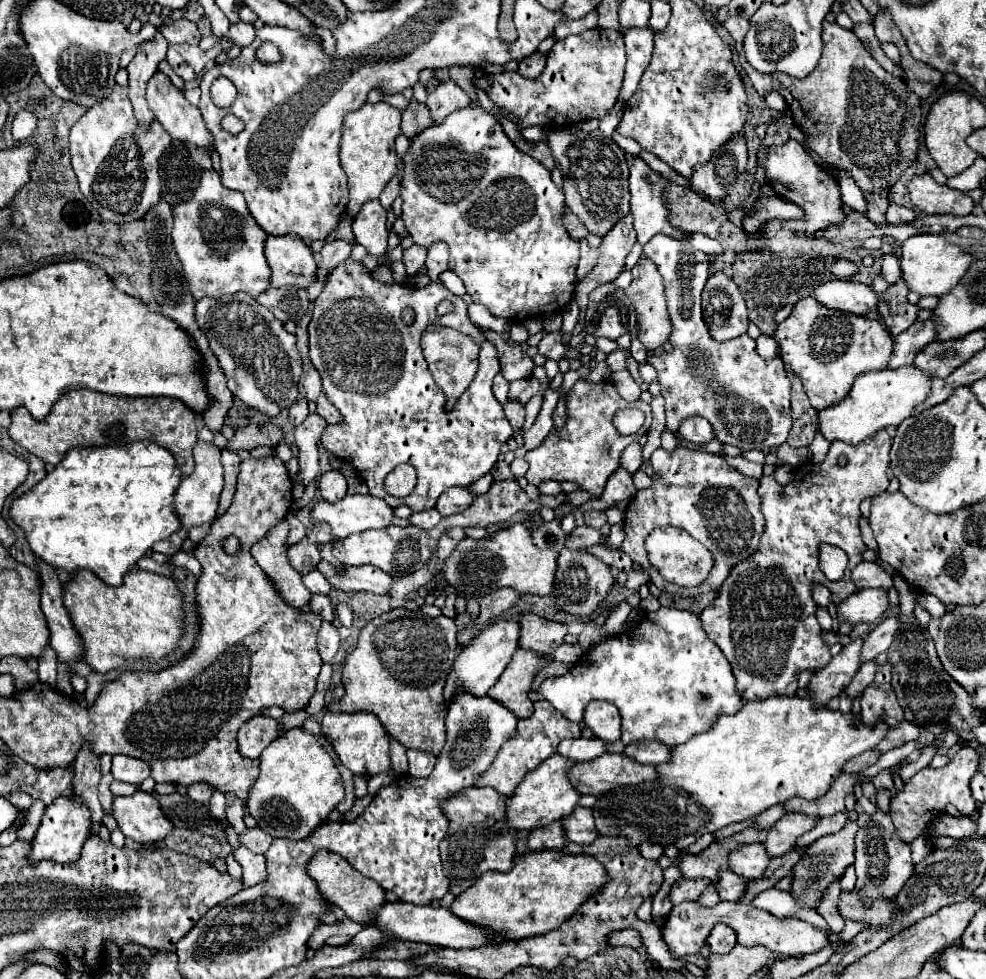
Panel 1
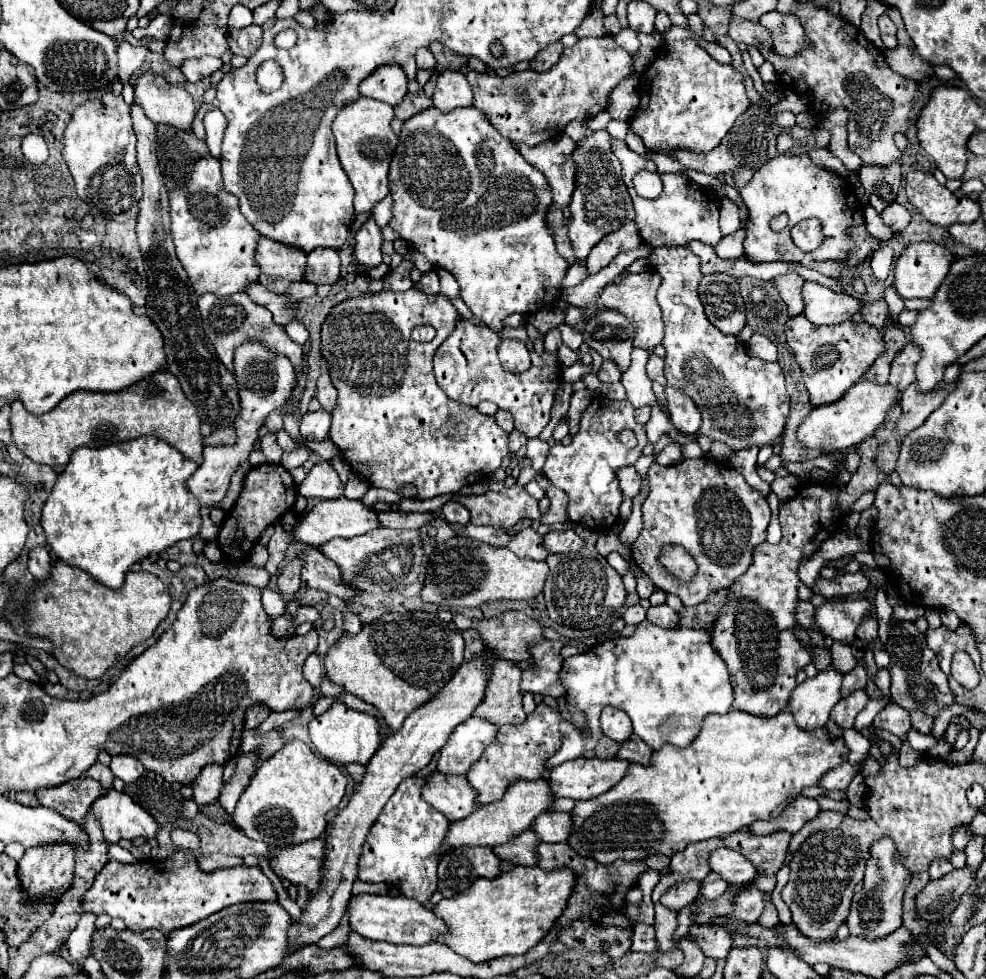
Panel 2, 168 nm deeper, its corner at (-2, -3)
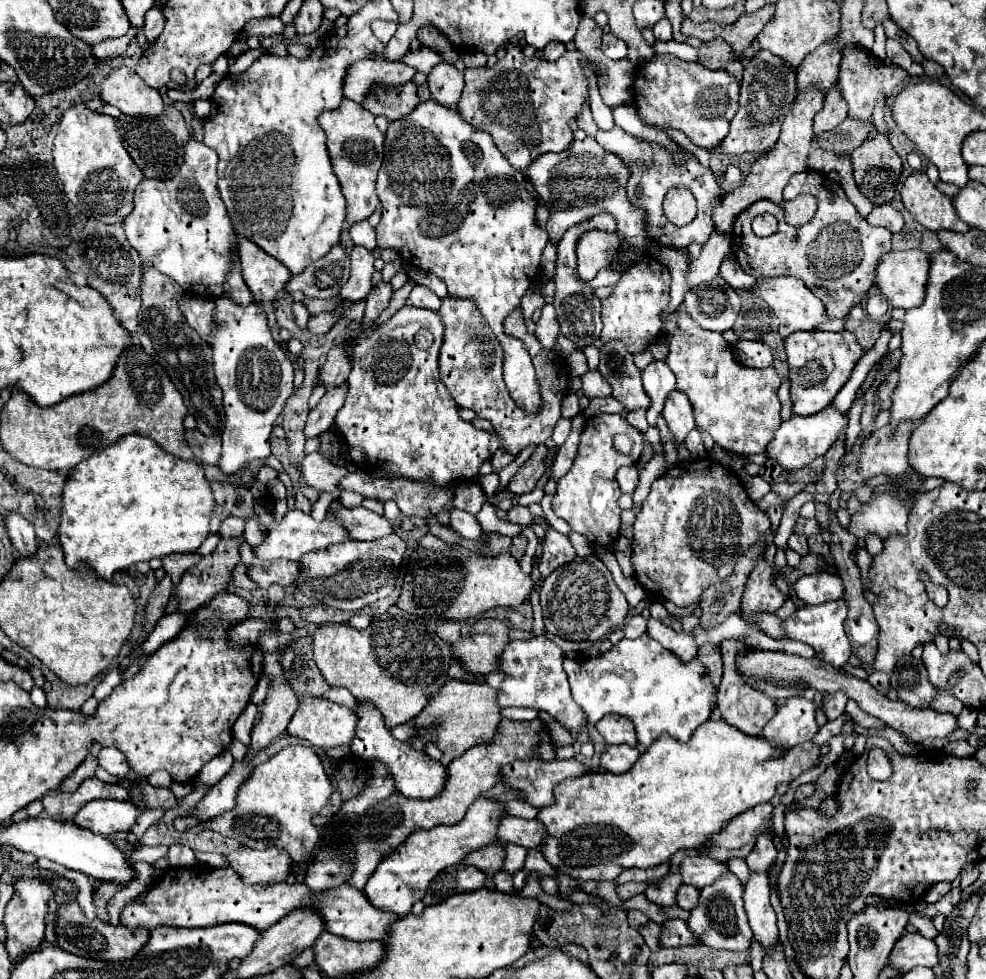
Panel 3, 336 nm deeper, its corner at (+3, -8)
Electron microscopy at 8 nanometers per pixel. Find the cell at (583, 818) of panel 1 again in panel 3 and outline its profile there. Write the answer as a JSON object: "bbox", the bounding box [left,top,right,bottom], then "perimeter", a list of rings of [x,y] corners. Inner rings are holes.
{"bbox":[498,816,546,850],"perimeter":[[[502,816],[498,824],[498,842],[500,844],[518,844],[524,848],[540,850],[540,844],[544,838],[546,838],[546,830],[544,830],[544,824],[538,820]]]}

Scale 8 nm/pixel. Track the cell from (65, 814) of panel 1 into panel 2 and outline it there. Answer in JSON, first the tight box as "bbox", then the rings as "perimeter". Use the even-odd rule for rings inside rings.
{"bbox":[19,843,73,897],"perimeter":[[[51,843],[51,847],[31,847],[19,861],[19,879],[27,895],[43,897],[53,891],[65,893],[73,883],[73,847]]]}

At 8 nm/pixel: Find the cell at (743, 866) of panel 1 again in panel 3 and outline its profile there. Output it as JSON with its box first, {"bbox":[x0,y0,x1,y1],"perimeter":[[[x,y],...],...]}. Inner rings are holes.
{"bbox":[680,856,728,888],"perimeter":[[[688,856],[680,862],[680,876],[684,884],[692,884],[696,888],[704,888],[706,884],[712,884],[718,876],[722,876],[728,870],[726,864],[716,862],[708,856]]]}

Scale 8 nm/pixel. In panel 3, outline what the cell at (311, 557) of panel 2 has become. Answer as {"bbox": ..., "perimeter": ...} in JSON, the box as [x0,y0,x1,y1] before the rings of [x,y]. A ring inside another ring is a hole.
{"bbox":[240,543,300,588],"perimeter":[[[244,543],[240,546],[240,556],[242,564],[246,568],[246,574],[250,580],[254,580],[260,588],[270,588],[272,584],[280,586],[292,586],[300,574],[300,568],[296,562],[286,562],[286,560],[260,560],[250,544]]]}

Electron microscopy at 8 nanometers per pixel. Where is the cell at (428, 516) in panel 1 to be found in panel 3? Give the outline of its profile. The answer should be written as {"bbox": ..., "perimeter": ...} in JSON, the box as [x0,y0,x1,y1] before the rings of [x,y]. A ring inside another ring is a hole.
{"bbox":[334,506,392,540],"perimeter":[[[340,506],[338,512],[334,512],[334,520],[340,524],[346,524],[346,530],[350,532],[352,540],[378,540],[388,534],[392,534],[392,526],[384,516],[378,516],[364,506],[356,508],[344,508]]]}

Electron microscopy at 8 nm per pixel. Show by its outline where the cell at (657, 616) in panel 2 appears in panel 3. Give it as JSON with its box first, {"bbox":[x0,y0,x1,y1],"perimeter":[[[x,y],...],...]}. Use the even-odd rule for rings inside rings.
{"bbox":[648,618,696,662],"perimeter":[[[650,618],[648,620],[648,634],[658,640],[666,650],[676,654],[682,662],[690,662],[696,656],[696,642],[694,636],[688,632],[676,632],[668,626],[664,626],[660,620]]]}

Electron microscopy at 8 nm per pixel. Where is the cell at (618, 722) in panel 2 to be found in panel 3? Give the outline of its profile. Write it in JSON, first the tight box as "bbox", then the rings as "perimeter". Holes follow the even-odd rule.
{"bbox":[596,714,638,746],"perimeter":[[[608,714],[596,724],[596,728],[602,734],[602,738],[606,740],[606,744],[628,744],[628,746],[638,744],[634,724],[632,724],[632,720],[626,720],[626,716]]]}

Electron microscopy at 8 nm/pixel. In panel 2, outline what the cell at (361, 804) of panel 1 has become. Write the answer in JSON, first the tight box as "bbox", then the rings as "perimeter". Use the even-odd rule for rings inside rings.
{"bbox":[269,839,325,891],"perimeter":[[[313,839],[311,843],[299,843],[281,849],[275,857],[269,857],[273,871],[293,885],[303,885],[309,891],[319,891],[323,887],[323,851],[325,839]]]}

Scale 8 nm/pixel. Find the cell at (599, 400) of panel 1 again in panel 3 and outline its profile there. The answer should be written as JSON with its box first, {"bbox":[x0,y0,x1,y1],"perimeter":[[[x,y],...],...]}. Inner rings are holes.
{"bbox":[552,414,642,550],"perimeter":[[[598,414],[588,418],[586,428],[582,432],[578,456],[568,474],[564,474],[558,480],[558,490],[556,496],[552,498],[554,514],[566,520],[574,532],[586,536],[592,546],[610,550],[614,540],[620,536],[620,508],[616,502],[622,492],[614,476],[620,466],[634,466],[640,454],[642,454],[642,434],[636,428],[628,426],[620,414]],[[616,434],[630,434],[634,442],[630,454],[622,454],[614,448]]]}

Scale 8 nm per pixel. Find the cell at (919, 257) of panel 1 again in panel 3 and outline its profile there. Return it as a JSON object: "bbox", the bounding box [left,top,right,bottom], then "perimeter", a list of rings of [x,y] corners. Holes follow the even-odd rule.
{"bbox":[876,250,928,308],"perimeter":[[[922,250],[886,252],[878,260],[876,286],[894,308],[914,308],[924,300],[928,280],[928,254]]]}

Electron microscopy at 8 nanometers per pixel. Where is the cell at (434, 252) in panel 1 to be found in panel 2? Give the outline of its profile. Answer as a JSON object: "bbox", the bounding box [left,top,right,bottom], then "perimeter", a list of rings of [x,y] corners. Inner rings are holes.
{"bbox":[419,269,439,295],"perimeter":[[[435,269],[423,273],[423,277],[421,277],[421,281],[419,281],[419,289],[425,291],[425,293],[429,293],[429,295],[439,293],[439,275],[437,275]]]}

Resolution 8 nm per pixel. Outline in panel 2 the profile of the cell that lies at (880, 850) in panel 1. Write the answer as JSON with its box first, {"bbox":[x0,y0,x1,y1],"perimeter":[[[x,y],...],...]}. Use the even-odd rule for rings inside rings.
{"bbox":[849,837,913,939],"perimeter":[[[883,837],[871,843],[871,859],[867,861],[867,867],[865,867],[863,891],[857,891],[851,903],[851,913],[849,913],[851,933],[855,933],[857,937],[877,939],[877,937],[889,935],[895,929],[899,929],[901,913],[903,913],[903,893],[909,887],[911,877],[913,875],[903,867],[901,855],[891,839]]]}

